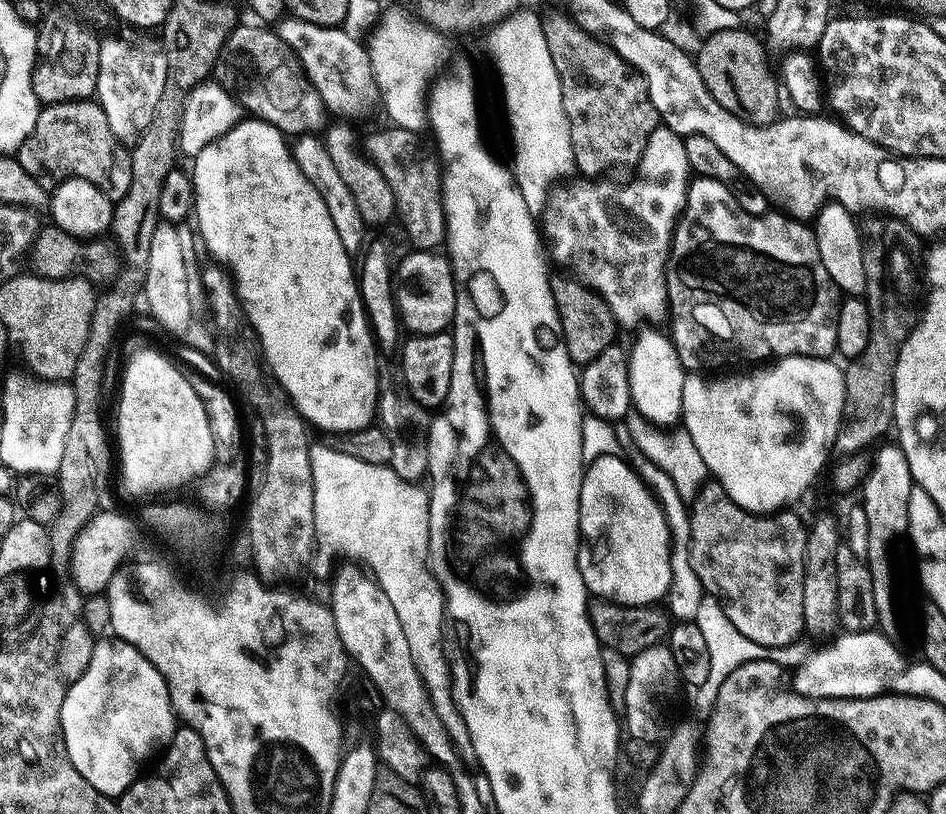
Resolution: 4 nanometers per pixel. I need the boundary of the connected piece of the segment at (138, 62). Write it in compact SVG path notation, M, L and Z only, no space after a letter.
M120 36L101 39L100 61L98 62L98 86L95 99L110 122L117 140L135 142L150 126L158 98L166 86L168 53L165 45L156 40L123 40Z

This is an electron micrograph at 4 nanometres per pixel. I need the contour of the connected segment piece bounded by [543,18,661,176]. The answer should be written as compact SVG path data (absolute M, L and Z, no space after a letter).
M571 19L564 20L547 20L543 21L544 33L546 34L546 46L550 46L550 58L554 62L554 70L558 70L558 82L562 86L562 110L566 110L566 122L570 126L570 142L574 150L574 158L576 159L575 171L581 172L584 176L604 176L607 172L616 172L619 168L635 169L640 163L642 154L646 150L646 142L650 138L650 134L654 134L654 130L661 123L660 115L654 110L654 106L648 97L648 83L644 81L643 76L626 63L622 57L618 55L612 48L612 45L603 39L593 36L591 33L583 32Z

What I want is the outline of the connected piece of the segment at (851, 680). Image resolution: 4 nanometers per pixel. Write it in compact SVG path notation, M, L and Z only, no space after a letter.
M880 630L841 633L830 646L807 658L796 672L793 689L819 700L864 699L887 692L903 693L910 679L910 664L887 636Z

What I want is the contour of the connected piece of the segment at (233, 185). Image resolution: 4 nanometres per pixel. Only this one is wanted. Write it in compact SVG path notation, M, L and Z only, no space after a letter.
M241 119L240 123L219 136L213 144L205 146L194 157L193 164L196 165L190 168L190 174L196 187L194 221L196 220L197 226L200 227L200 236L204 239L205 246L217 256L213 257L232 273L232 278L236 282L236 293L240 295L244 312L258 334L260 348L264 352L268 371L271 372L272 377L286 390L297 412L309 425L318 424L328 432L340 432L336 434L351 434L369 427L378 416L381 381L381 377L378 374L376 376L378 345L372 335L368 313L365 312L360 297L360 285L357 273L354 271L354 264L352 268L353 257L346 250L346 246L342 246L342 238L338 238L338 230L334 230L334 218L330 218L330 210L326 210L326 202L322 202L322 194L318 194L310 178L306 178L306 174L298 170L298 162L292 156L289 141L284 133L262 120Z

